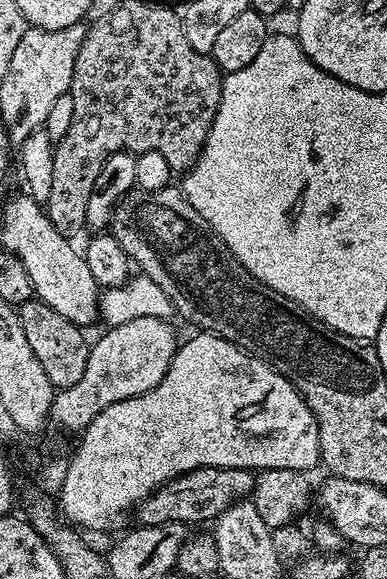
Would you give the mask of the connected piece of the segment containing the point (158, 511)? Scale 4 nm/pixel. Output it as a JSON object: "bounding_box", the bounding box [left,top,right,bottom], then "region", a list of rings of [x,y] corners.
{"bounding_box":[134,468,257,524],"region":[[[199,468],[174,478],[157,488],[134,509],[135,523],[146,524],[204,524],[215,522],[230,506],[249,499],[256,488],[257,473],[250,468]]]}

